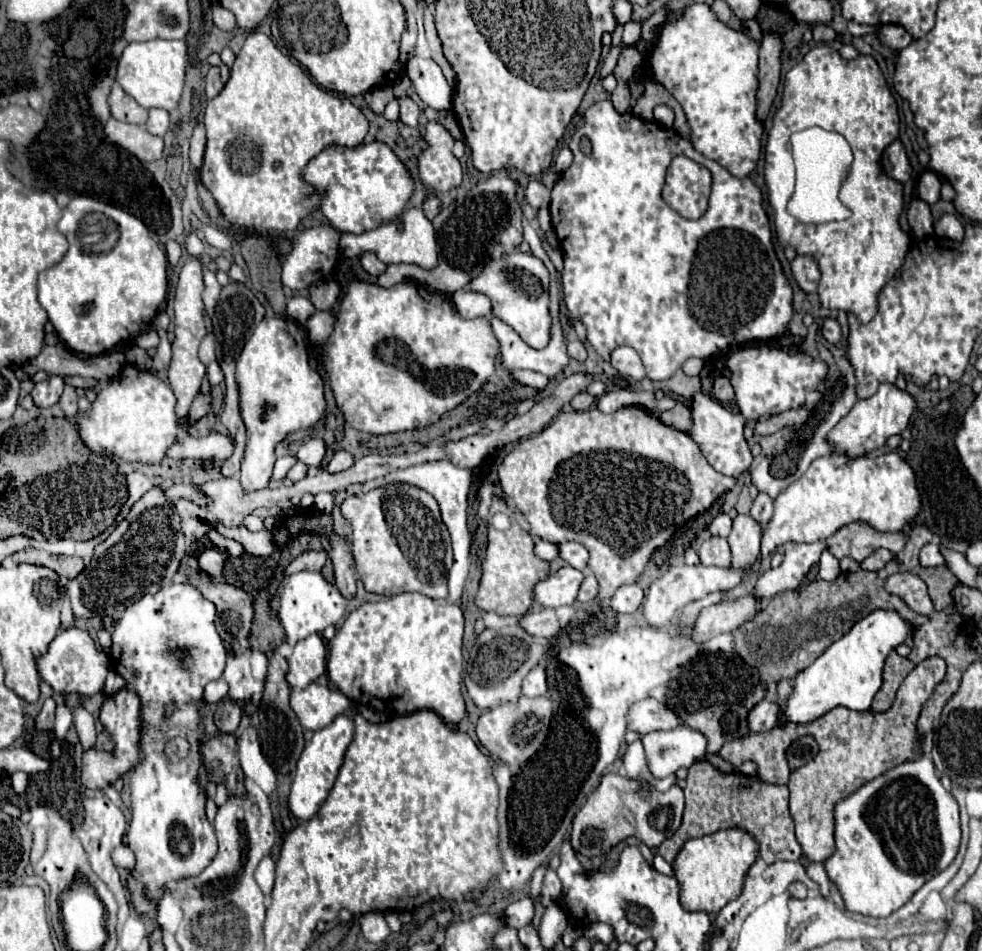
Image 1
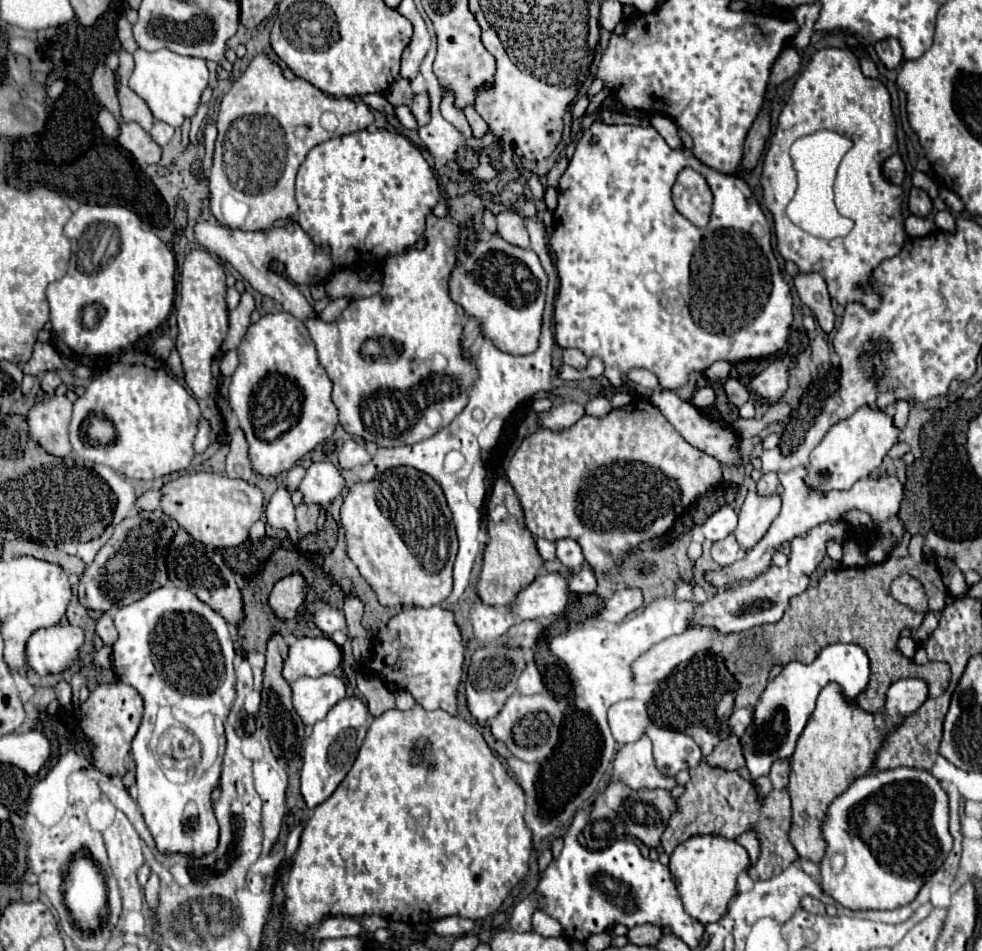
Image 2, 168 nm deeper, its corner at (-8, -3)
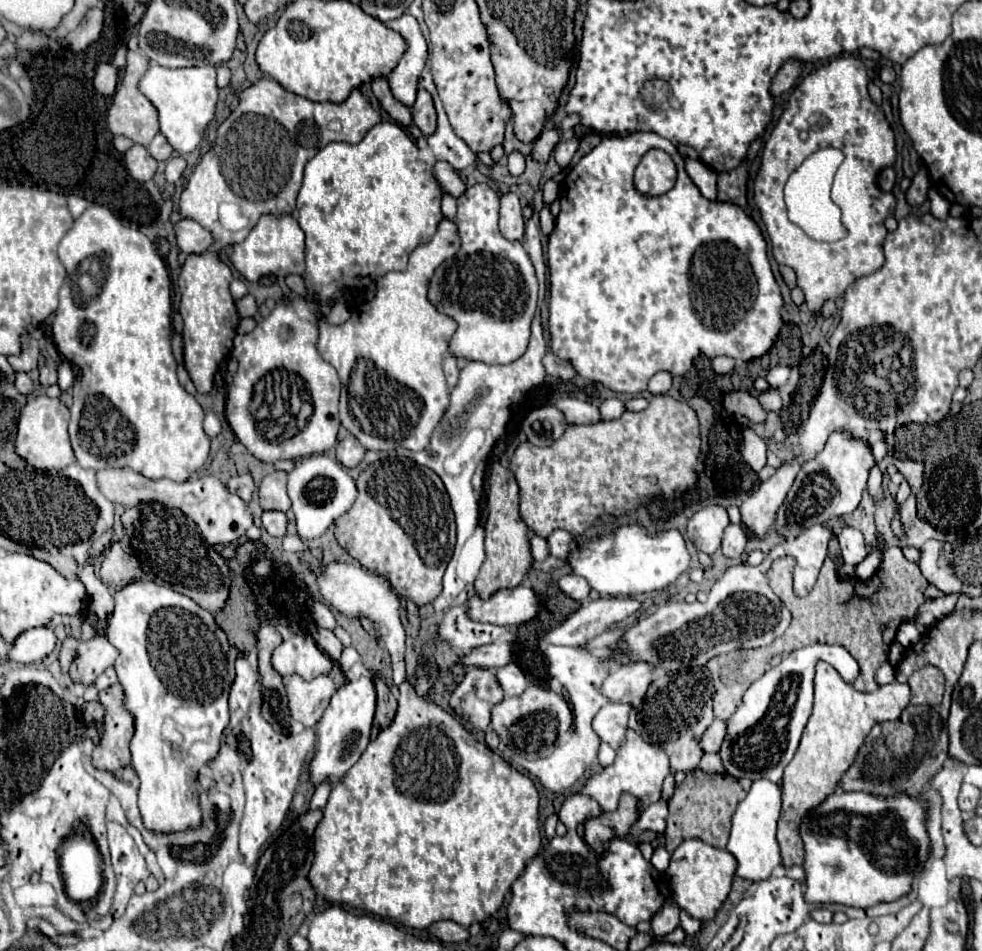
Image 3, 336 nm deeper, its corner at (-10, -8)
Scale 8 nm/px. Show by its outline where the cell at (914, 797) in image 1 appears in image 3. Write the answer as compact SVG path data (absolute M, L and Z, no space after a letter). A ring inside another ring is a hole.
M837 790L803 818L801 838L805 842L805 898L813 904L843 904L851 908L871 908L881 902L895 902L911 892L913 880L921 874L931 858L931 840L927 834L929 802L921 796L897 792L891 796L875 796L869 792ZM833 862L841 862L843 872L833 872Z

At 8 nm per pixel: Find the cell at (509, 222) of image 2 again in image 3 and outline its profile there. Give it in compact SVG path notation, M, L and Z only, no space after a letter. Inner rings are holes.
M505 194L501 198L501 212L499 212L499 228L507 240L523 240L525 222L521 216L521 204L515 194Z

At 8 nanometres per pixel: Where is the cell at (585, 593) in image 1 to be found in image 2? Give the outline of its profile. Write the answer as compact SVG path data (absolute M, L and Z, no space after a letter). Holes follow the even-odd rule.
M581 569L579 573L573 573L569 579L569 591L573 593L593 593L595 587L597 581L591 569Z

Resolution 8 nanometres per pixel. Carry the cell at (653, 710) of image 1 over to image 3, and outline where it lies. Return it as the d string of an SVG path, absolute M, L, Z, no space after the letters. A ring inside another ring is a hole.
M611 702L603 706L593 720L593 730L611 748L619 748L625 744L625 734L629 728L629 710L631 704Z

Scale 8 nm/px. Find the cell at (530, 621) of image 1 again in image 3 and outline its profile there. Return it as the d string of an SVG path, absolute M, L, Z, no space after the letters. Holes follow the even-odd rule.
M493 642L491 646L479 646L471 654L463 656L465 666L479 668L503 668L511 660L511 642Z

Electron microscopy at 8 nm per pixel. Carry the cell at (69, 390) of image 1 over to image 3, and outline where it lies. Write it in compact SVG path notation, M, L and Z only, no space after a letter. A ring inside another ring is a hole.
M45 394L29 396L17 426L17 454L39 470L59 472L67 468L69 464L75 462L73 450L69 444L67 424L69 424L69 408L59 398L49 398Z

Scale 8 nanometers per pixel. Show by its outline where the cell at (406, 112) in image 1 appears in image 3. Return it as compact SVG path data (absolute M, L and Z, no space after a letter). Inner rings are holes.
M419 90L417 92L417 100L411 106L411 114L413 114L413 124L425 134L433 134L435 132L435 124L437 124L437 116L435 116L435 108L433 108L433 100L431 94L427 90Z

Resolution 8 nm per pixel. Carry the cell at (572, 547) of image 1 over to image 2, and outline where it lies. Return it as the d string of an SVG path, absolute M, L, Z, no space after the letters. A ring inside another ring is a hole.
M559 539L555 545L557 545L557 559L573 573L577 573L585 561L579 543L573 539Z

